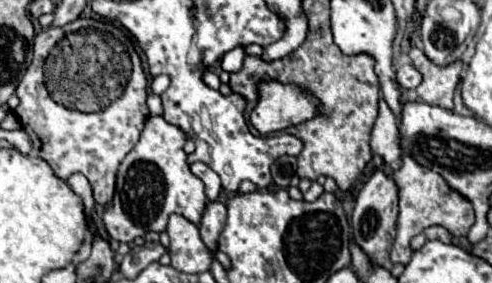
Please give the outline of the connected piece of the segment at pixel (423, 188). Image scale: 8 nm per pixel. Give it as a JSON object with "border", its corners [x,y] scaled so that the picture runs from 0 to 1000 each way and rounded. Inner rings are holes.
{"border":[[[827,544],[819,551],[819,587],[811,608],[799,608],[799,636],[811,657],[807,834],[803,834],[795,898],[791,898],[799,933],[827,933],[835,919],[839,883],[831,869],[831,848],[872,799],[884,799],[884,792],[900,799],[921,834],[945,834],[953,820],[953,806],[961,799],[965,756],[961,756],[957,714],[949,714],[949,700],[941,700],[933,678],[917,671],[892,615],[876,608],[872,594],[852,587],[835,551],[827,551]]]}

